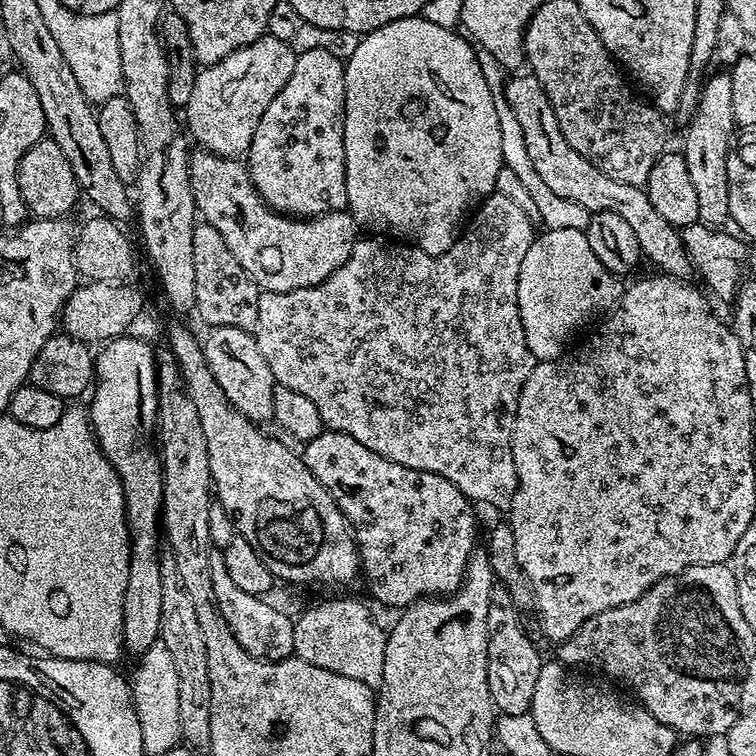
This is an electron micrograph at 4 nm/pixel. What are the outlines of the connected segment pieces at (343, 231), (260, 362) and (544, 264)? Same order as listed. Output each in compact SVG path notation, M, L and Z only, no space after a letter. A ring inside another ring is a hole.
M193 151L188 157L188 181L199 219L218 230L238 266L265 292L289 292L321 284L342 266L358 239L358 225L347 211L307 218L272 211L257 194L247 167L231 156Z
M230 326L208 328L206 334L208 334L208 337L203 337L202 340L204 358L210 368L210 374L214 376L218 382L218 386L222 388L233 408L237 408L247 420L253 422L261 422L260 420L266 420L266 422L271 421L274 381L272 371L266 366L266 362L256 346L255 335L251 331L243 328L231 328Z
M549 228L541 231L541 233L541 236L539 233L539 235L533 239L530 250L526 250L526 256L522 258L522 262L520 263L520 273L516 278L516 306L520 311L520 329L524 331L524 342L530 350L530 354L536 357L537 361L557 360L565 351L566 343L564 344L564 339L566 339L575 328L582 327L587 320L593 319L592 321L595 321L597 317L601 315L600 308L605 307L604 309L607 309L609 305L619 297L622 291L622 284L616 281L619 279L617 279L613 273L608 272L606 266L602 266L602 262L598 262L594 250L590 250L587 231L579 228Z

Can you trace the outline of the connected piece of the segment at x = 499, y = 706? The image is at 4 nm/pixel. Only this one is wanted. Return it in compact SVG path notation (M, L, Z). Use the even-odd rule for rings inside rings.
M493 607L488 622L488 689L493 709L505 716L523 716L531 709L534 682L538 682L542 657L510 609Z

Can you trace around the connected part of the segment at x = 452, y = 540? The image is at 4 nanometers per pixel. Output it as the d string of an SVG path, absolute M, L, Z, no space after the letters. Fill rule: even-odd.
M331 430L321 431L320 435L307 441L307 443L303 445L303 448L302 459L305 466L311 470L314 474L314 478L318 478L318 482L322 482L322 486L334 498L334 502L340 508L340 512L343 516L350 518L350 524L354 529L356 538L356 546L360 554L362 580L364 576L365 582L368 583L368 592L374 599L381 600L384 604L407 606L421 598L443 598L449 595L449 593L463 581L463 573L468 565L469 557L477 547L478 536L476 540L476 516L472 513L472 508L474 509L473 501L469 500L467 496L462 495L458 490L458 486L446 482L446 478L442 478L438 474L430 474L422 470L407 468L398 462L390 462L382 454L371 452L366 446L362 446L362 442L350 438L344 432L334 432Z

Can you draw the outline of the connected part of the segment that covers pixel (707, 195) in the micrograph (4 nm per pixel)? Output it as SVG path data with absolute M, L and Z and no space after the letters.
M724 70L713 71L713 76L703 81L700 95L696 97L696 111L687 121L688 133L684 136L682 155L686 162L686 170L690 170L690 183L694 186L694 195L698 198L699 223L713 226L724 226L729 223L728 195L726 194L726 162L730 155L728 143L733 143L734 132L737 127L734 122L734 110L730 107L730 78Z

